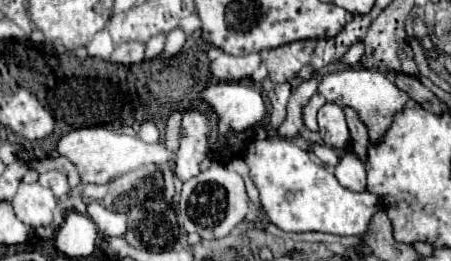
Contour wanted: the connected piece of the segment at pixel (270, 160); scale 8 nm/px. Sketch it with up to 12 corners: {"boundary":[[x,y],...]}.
{"boundary":[[290,141],[244,161],[282,231],[362,235],[372,193]]}

